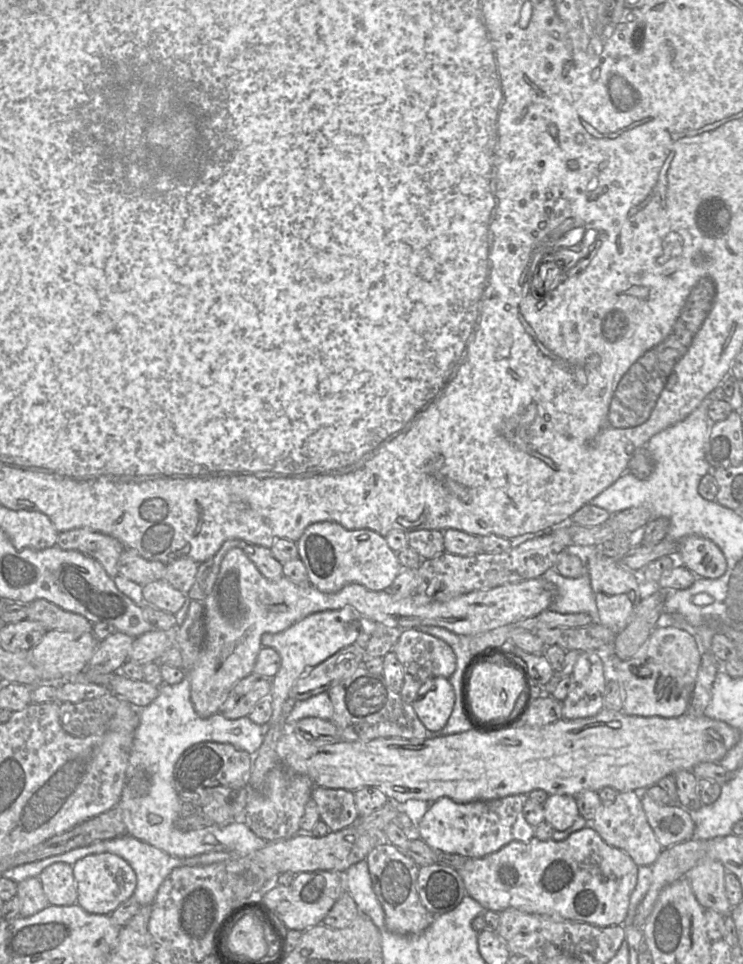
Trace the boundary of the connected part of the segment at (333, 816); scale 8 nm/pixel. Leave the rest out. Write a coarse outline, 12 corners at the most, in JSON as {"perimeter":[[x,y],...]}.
{"perimeter":[[314,787],[311,799],[333,832],[359,818],[354,791]]}

